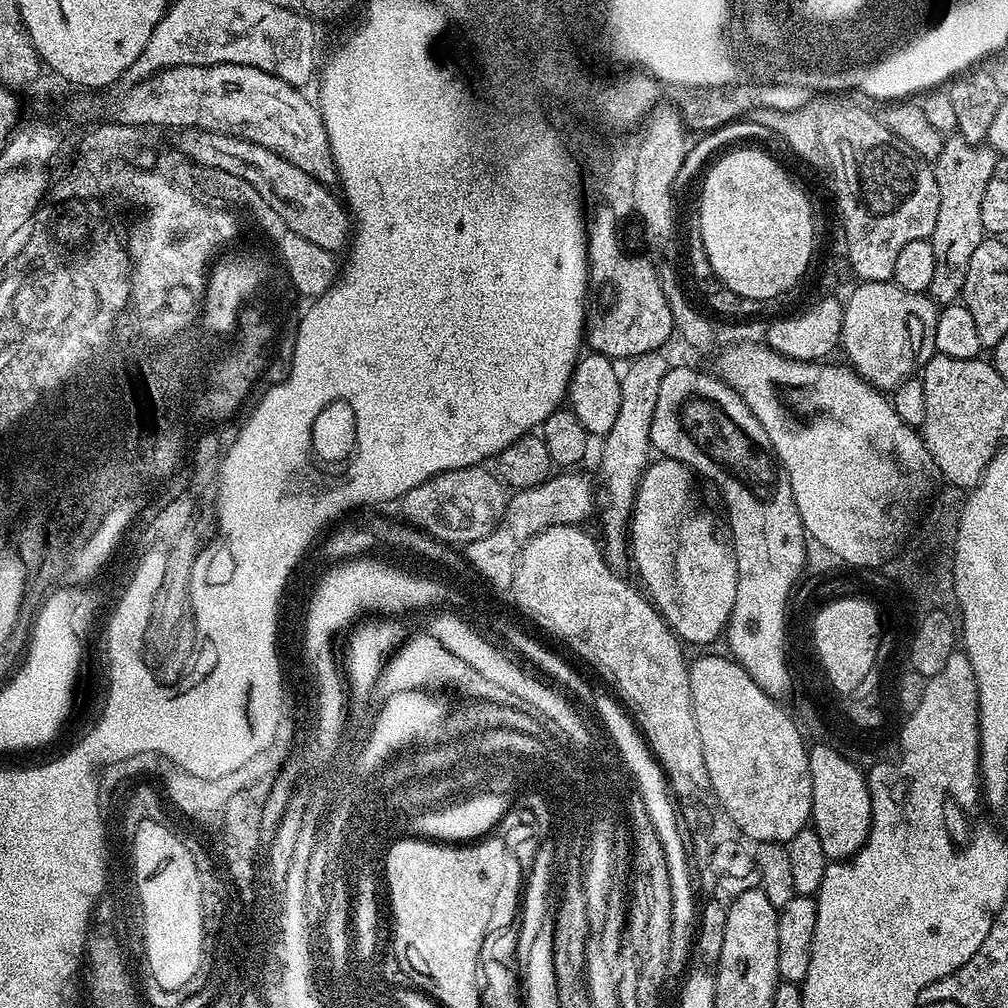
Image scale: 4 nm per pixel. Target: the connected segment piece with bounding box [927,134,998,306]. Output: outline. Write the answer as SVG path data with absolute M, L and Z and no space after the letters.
M958 134L947 137L942 146L942 154L934 161L934 171L938 182L938 222L934 222L931 236L934 250L934 278L930 282L927 295L937 305L957 303L961 299L966 282L966 270L974 250L986 239L982 226L982 193L994 179L997 157L984 153L979 144L966 142Z

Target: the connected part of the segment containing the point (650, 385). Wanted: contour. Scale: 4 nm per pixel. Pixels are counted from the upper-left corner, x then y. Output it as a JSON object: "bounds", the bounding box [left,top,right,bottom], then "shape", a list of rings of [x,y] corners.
{"bounds":[600,351,670,569],"shape":[[[661,351],[647,352],[631,359],[627,370],[621,373],[620,389],[622,399],[619,402],[617,421],[603,437],[602,452],[600,454],[600,478],[602,486],[602,500],[606,506],[600,516],[600,526],[605,538],[602,540],[604,555],[614,569],[623,569],[627,562],[626,530],[630,528],[630,521],[635,509],[637,487],[644,475],[651,456],[650,426],[653,424],[654,409],[658,402],[659,387],[662,378],[668,373],[670,362]]]}

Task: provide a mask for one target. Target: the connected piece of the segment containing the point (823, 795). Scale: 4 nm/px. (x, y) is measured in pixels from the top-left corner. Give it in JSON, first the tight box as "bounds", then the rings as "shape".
{"bounds":[808,742,872,862],"shape":[[[817,742],[811,745],[808,765],[812,779],[811,827],[816,829],[829,862],[848,860],[866,842],[872,825],[872,803],[865,773],[848,756]]]}

